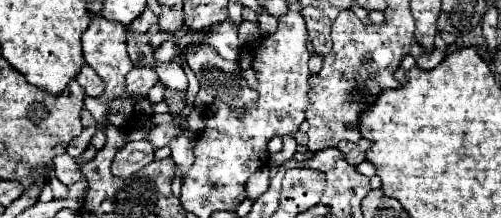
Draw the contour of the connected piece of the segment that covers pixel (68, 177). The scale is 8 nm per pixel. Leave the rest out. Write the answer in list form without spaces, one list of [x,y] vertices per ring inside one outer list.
[[[65,152],[65,154],[55,156],[55,176],[65,186],[71,186],[83,178],[83,172],[81,172],[81,168],[77,168],[77,160]]]

